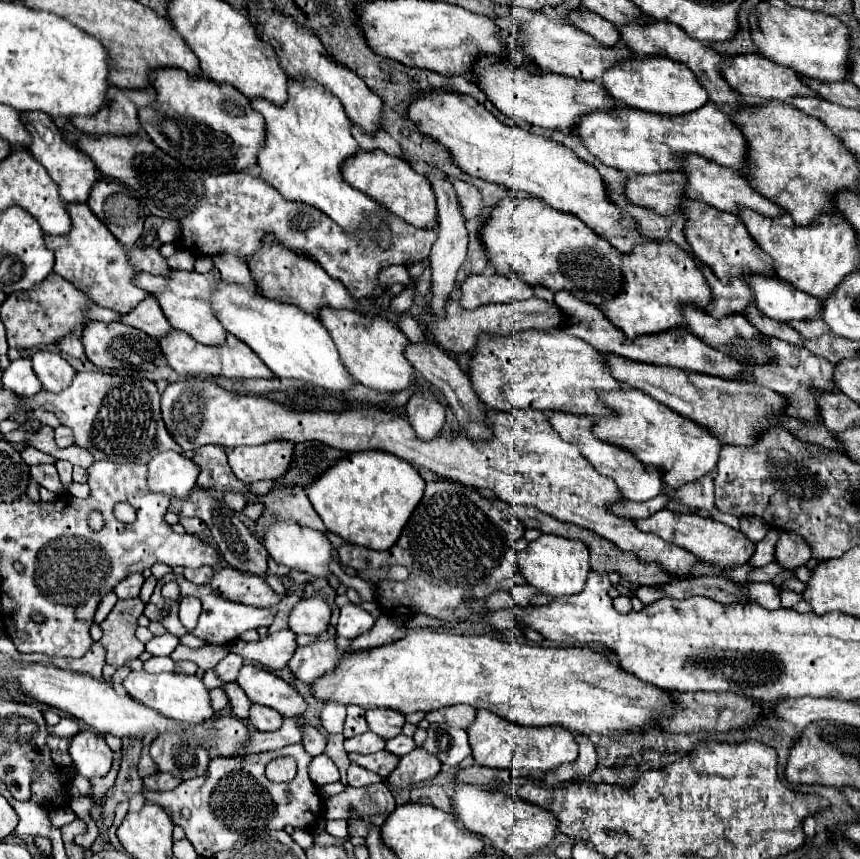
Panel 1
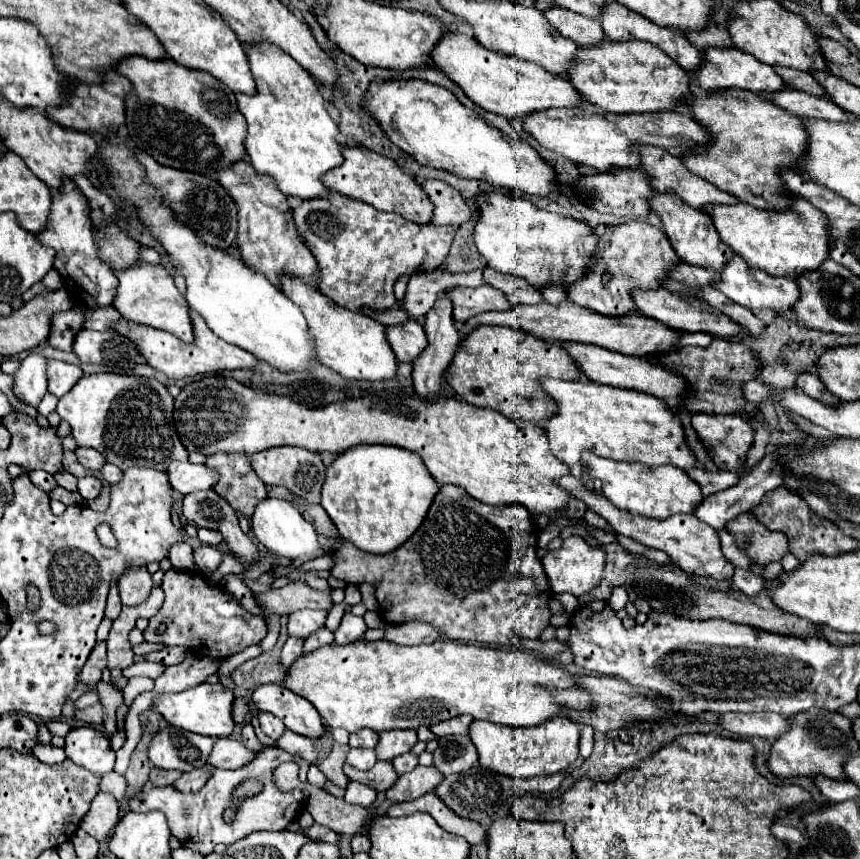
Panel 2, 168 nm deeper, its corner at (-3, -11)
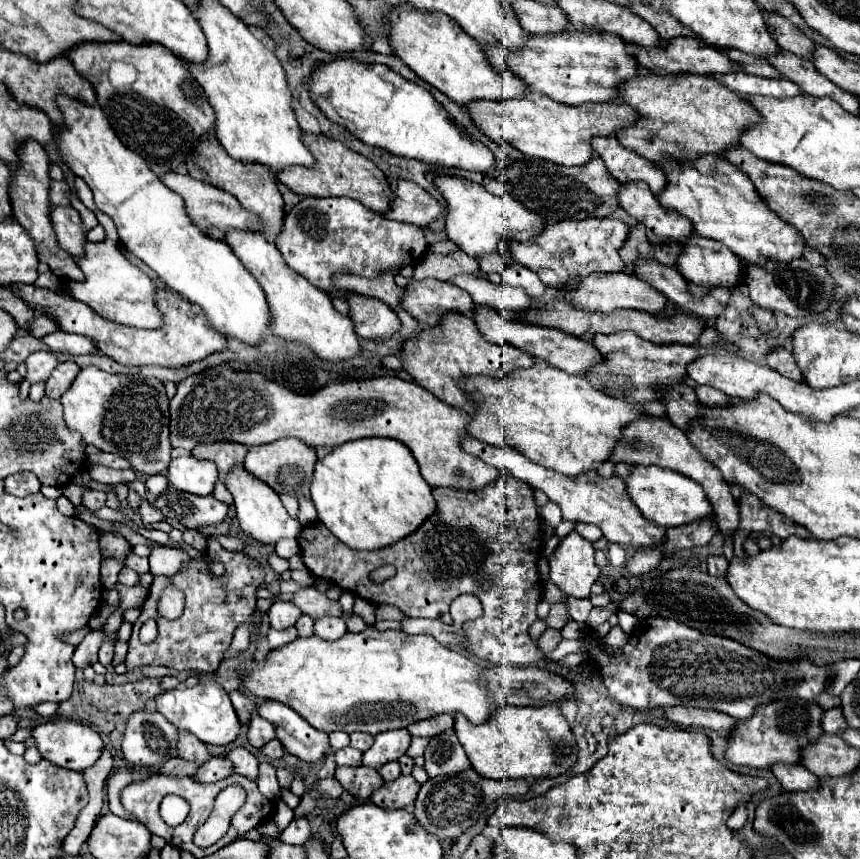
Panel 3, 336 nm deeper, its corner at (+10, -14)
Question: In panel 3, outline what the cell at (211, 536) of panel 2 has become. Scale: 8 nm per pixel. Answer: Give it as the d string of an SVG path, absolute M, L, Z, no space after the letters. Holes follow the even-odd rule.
M206 534L206 540L212 540L212 538L218 540L218 542L222 544L222 548L232 550L232 552L242 550L242 546L244 546L244 542L242 542L240 536L216 536L216 534Z

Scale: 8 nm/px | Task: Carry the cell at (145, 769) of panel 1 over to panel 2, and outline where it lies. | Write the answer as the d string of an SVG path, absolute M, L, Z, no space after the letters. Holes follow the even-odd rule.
M153 767L149 781L153 787L165 787L165 785L173 785L181 775L183 775L181 771L165 771L165 769Z

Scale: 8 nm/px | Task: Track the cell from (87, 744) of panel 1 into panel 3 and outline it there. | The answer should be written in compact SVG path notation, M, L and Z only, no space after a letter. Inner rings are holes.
M52 720L34 728L32 736L36 738L36 748L42 752L42 758L50 760L56 766L82 772L90 768L102 754L102 738L96 730L74 722L74 720Z

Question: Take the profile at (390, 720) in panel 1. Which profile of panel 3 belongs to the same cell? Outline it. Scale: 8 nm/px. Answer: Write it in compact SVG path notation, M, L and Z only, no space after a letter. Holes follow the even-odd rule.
M406 728L402 730L388 730L374 736L374 744L364 752L364 766L380 768L386 762L398 760L410 746L410 734Z

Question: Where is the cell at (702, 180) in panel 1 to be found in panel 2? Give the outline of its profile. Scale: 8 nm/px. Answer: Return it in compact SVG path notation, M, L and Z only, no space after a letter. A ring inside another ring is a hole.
M641 147L641 169L649 175L649 181L651 181L651 187L659 193L675 193L679 195L685 203L689 203L691 207L697 207L701 209L703 205L709 205L709 203L737 203L737 199L721 189L717 189L713 183L697 177L695 173L691 173L683 163L681 159L677 159L675 155L667 153L665 149L659 149L659 147Z

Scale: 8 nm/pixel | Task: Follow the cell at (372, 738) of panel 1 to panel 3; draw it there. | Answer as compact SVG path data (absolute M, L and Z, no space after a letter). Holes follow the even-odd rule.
M342 748L336 752L336 764L338 766L360 766L362 764L362 752L356 748Z

